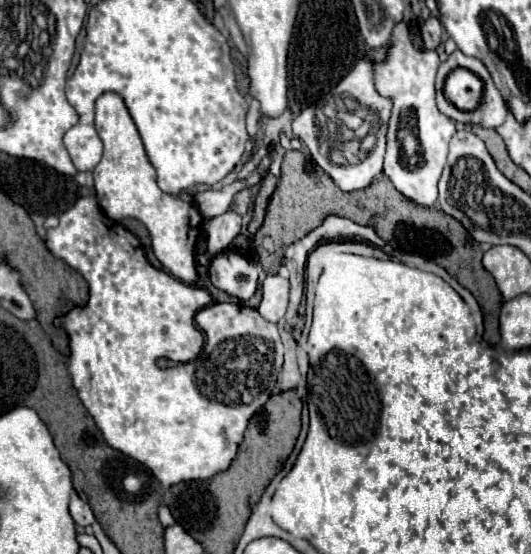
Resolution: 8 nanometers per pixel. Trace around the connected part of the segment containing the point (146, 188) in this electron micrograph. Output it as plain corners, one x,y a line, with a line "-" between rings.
104,93
96,99
96,131
104,143
104,155
94,167
94,185
98,201
104,203
104,213
110,219
134,217
140,223
144,223
144,227
150,233
152,251
156,259
176,279
192,285
198,277
194,245
202,223
200,211
192,201
172,197
158,189
156,171
146,157
138,129
120,95

